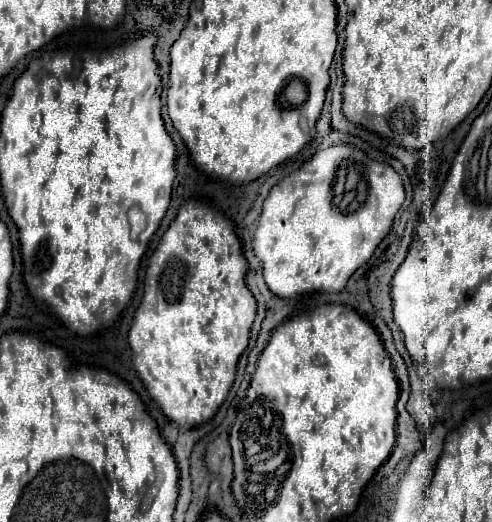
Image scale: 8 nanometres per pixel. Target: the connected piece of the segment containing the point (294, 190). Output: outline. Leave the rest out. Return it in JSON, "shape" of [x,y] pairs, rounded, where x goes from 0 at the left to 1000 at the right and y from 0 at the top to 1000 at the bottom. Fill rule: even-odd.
{"shape":[[[683,276],[638,295],[610,326],[565,349],[537,387],[516,444],[516,487],[533,506],[541,548],[577,575],[602,575],[634,559],[691,559],[711,529],[744,506],[768,467],[793,444],[805,406],[821,387],[821,349],[793,314],[748,303],[736,287]]]}

